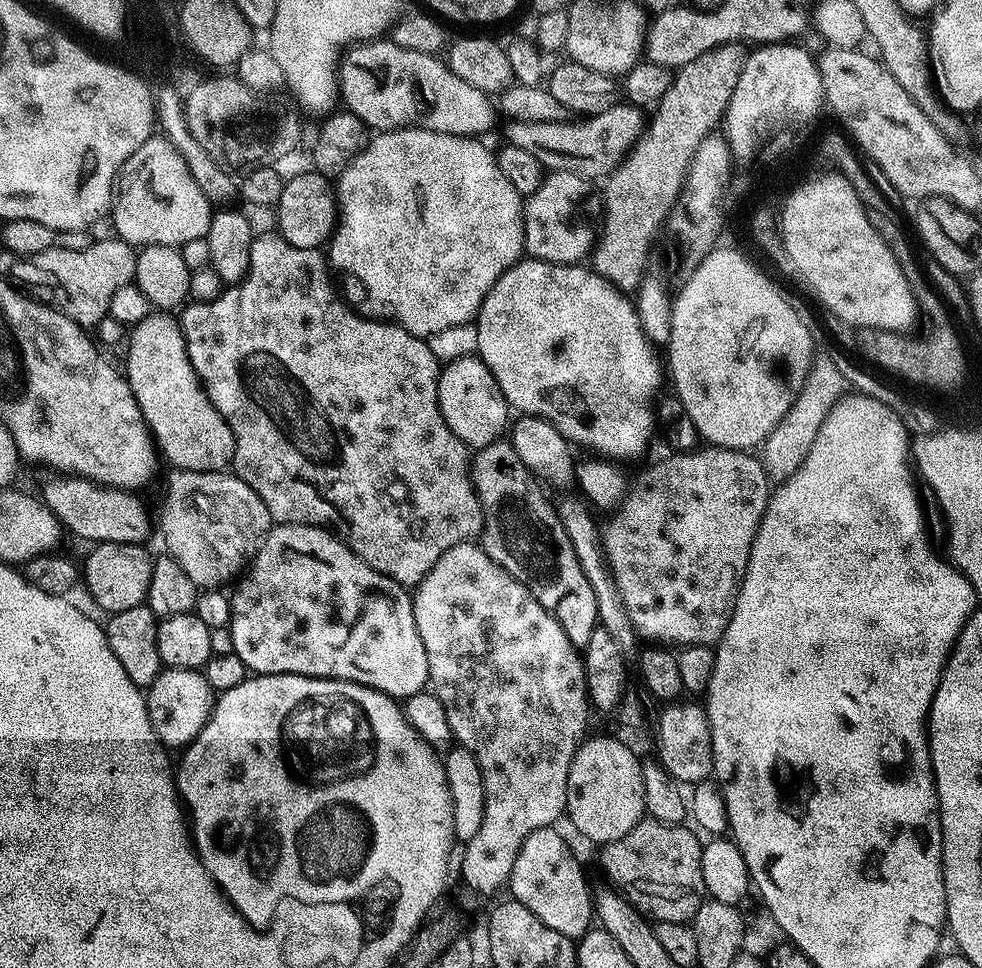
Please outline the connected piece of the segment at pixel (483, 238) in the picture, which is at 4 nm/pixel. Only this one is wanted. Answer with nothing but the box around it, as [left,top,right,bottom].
[326,128,525,338]

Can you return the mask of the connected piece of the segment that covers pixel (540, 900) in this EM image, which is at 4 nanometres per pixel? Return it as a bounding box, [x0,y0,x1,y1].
[511,827,594,942]

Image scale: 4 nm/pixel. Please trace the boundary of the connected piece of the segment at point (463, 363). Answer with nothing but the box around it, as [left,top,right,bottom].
[438,355,510,450]

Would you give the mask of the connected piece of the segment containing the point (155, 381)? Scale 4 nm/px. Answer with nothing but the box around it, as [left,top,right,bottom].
[126,310,236,472]

